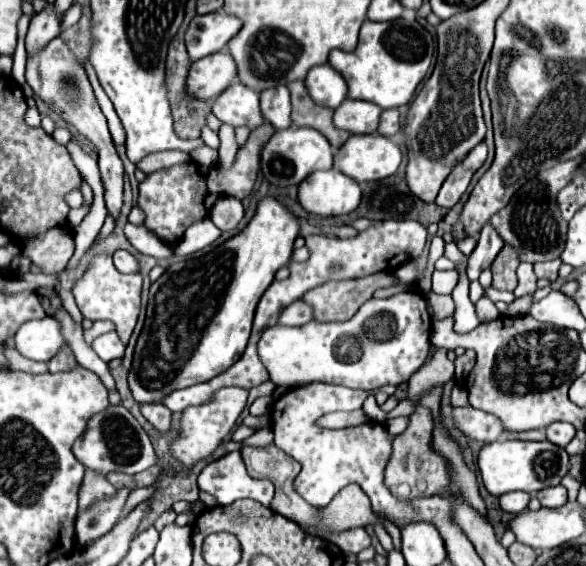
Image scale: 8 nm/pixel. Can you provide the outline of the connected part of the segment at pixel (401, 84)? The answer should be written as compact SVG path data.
M404 18L392 22L372 22L366 20L360 28L360 40L354 52L332 50L328 62L332 68L344 76L348 84L350 100L376 102L380 108L398 108L412 100L416 86L424 80L432 54L434 54L432 36L416 20L408 22Z

